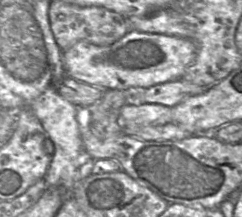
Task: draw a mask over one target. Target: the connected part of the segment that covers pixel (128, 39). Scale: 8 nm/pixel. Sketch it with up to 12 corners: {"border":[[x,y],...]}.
{"border":[[131,30],[62,51],[68,77],[103,89],[179,80],[189,39]]}

